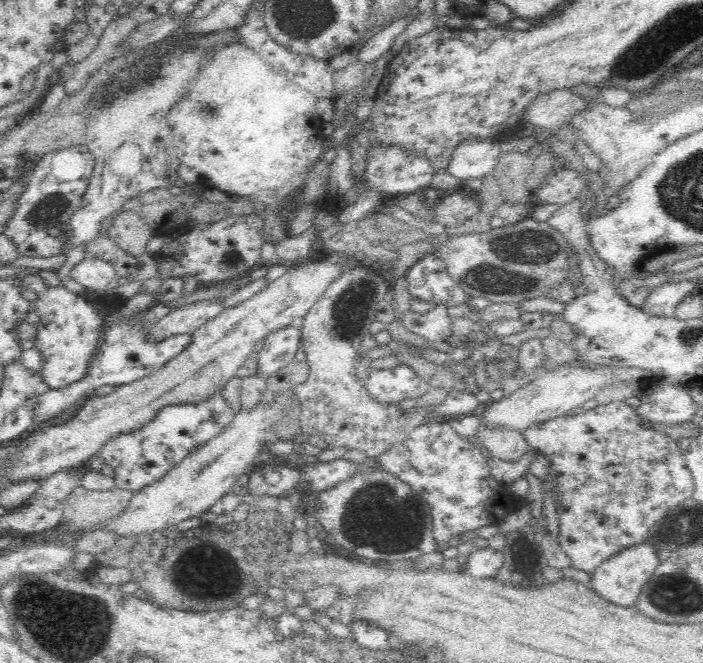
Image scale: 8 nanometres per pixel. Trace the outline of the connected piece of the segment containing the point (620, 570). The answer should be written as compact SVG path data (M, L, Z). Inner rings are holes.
M648 541L625 548L612 555L590 574L592 589L611 603L620 604L620 606L632 606L638 600L642 587L662 563L656 545L648 543Z

